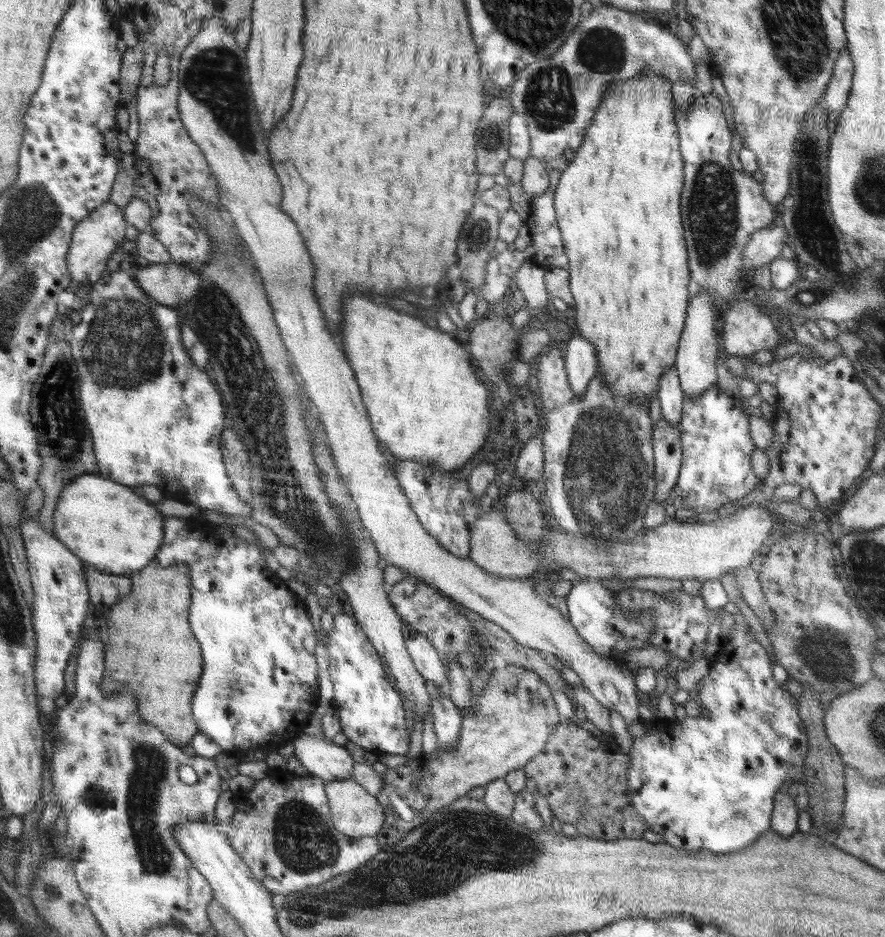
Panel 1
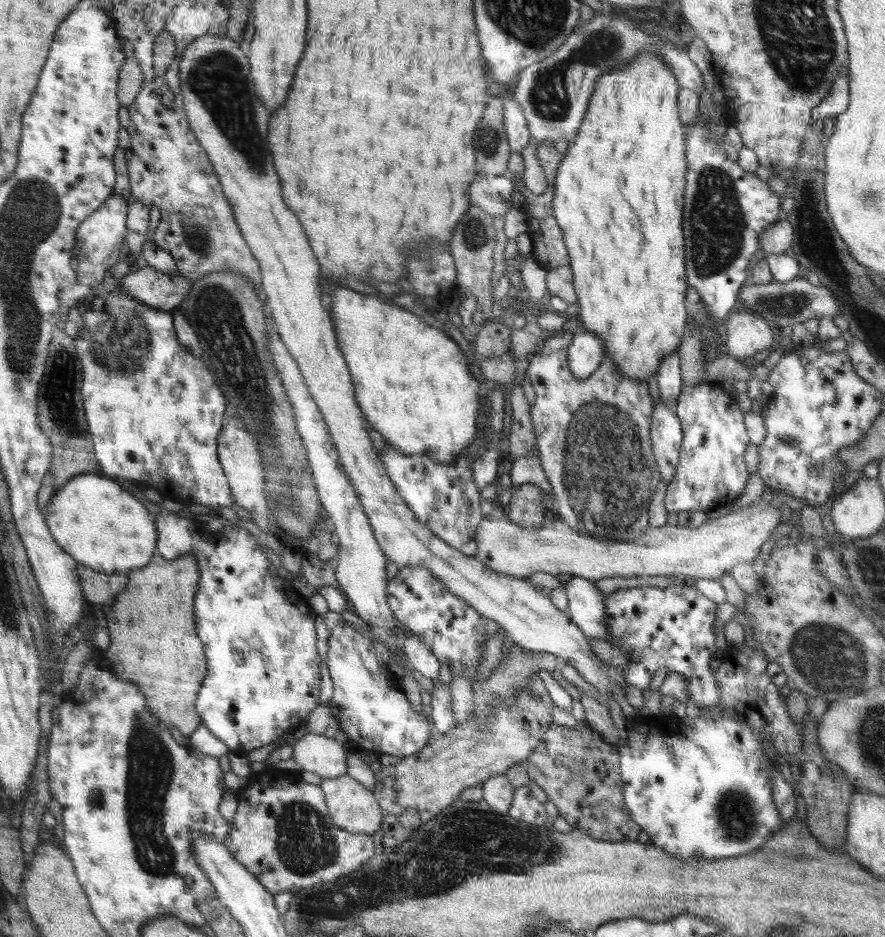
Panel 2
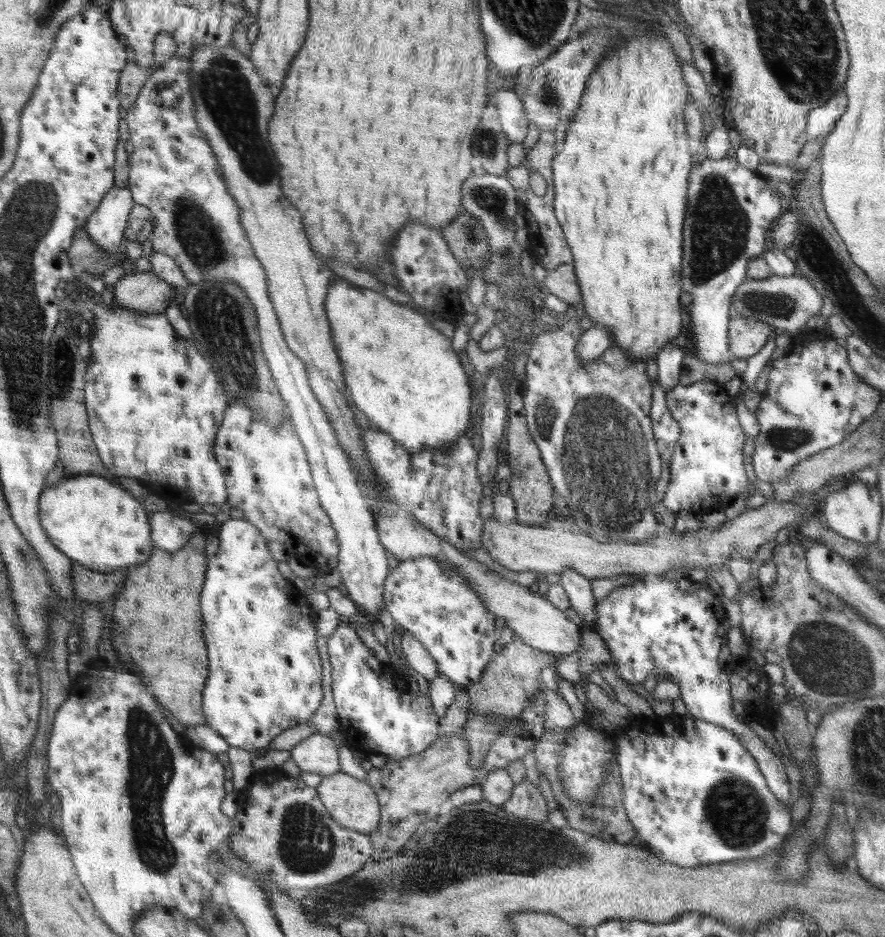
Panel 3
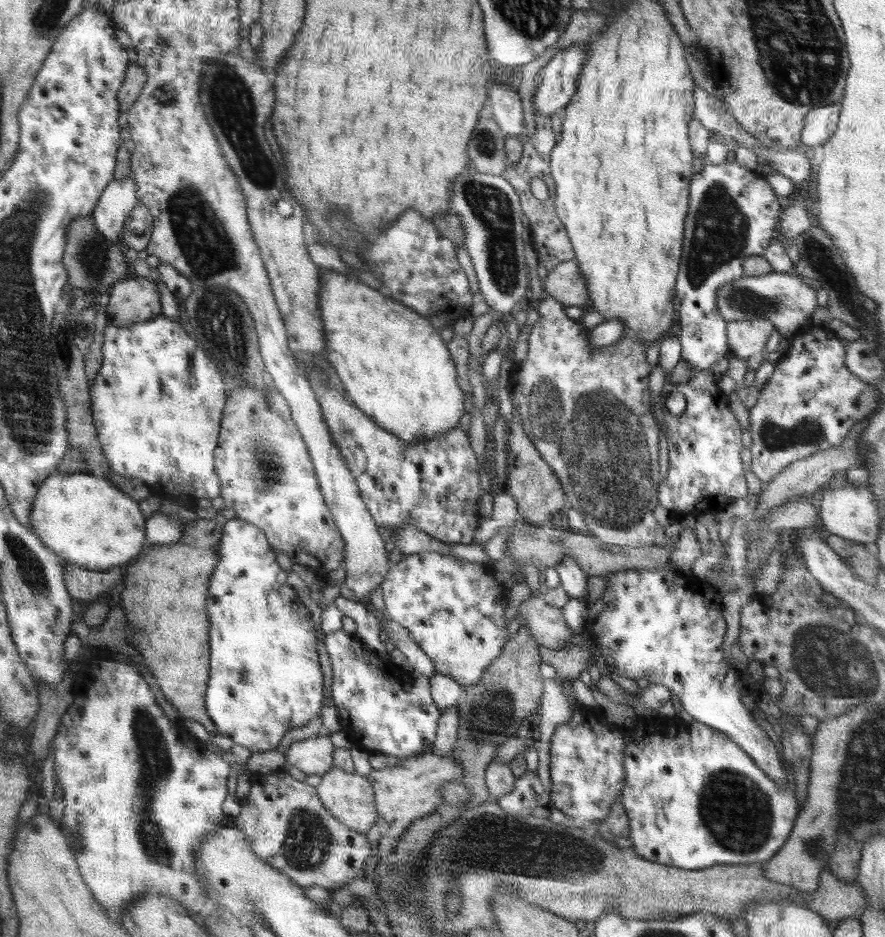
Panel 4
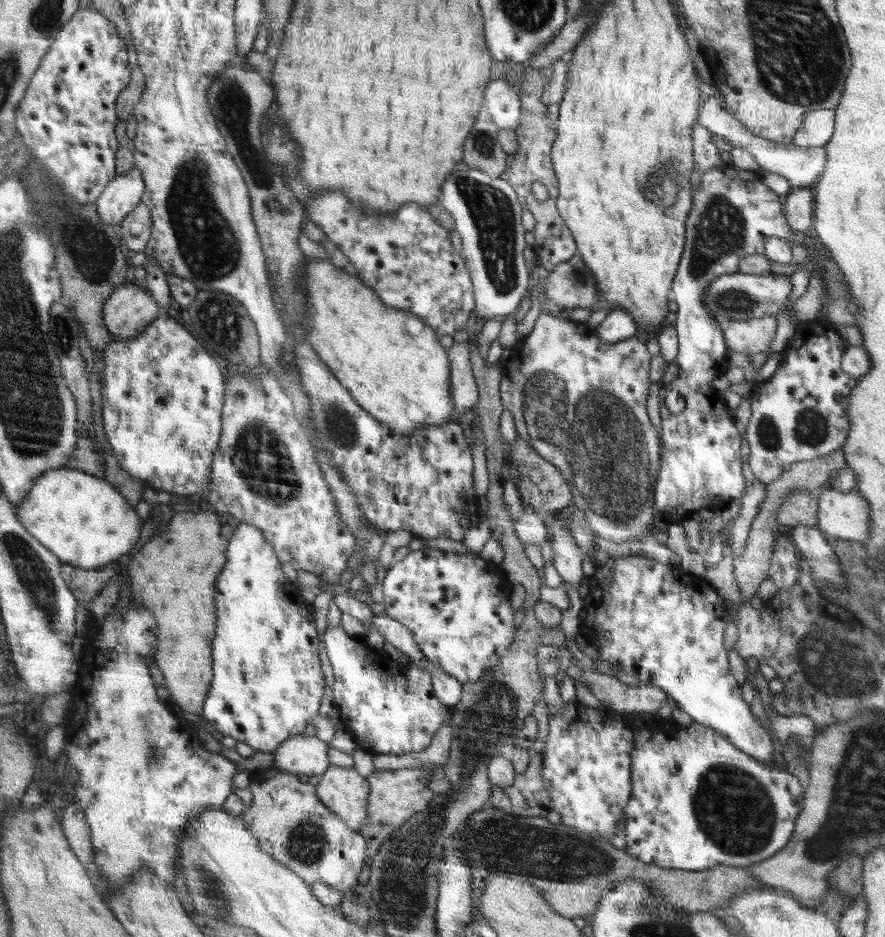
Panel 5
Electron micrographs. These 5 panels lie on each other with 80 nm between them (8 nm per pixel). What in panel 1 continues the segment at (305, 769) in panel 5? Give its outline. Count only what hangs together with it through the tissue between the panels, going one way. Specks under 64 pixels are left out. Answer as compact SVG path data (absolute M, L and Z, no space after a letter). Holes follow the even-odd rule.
M322 735L297 737L293 756L312 776L330 782L350 779L355 761L345 746L333 743Z

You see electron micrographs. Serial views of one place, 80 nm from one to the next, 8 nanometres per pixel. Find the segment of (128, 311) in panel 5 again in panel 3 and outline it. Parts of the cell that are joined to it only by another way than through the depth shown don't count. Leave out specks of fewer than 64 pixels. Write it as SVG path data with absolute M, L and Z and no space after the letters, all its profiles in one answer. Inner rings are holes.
M133 272L124 275L114 285L114 303L132 309L138 315L165 314L167 306L176 300L178 291L154 272Z

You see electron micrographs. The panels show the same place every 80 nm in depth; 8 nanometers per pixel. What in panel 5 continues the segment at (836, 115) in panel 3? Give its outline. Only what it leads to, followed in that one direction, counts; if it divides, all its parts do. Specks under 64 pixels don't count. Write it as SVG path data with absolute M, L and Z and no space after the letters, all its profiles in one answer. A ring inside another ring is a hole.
M833 110L809 112L802 126L794 133L791 144L800 148L824 146L833 135L834 125Z

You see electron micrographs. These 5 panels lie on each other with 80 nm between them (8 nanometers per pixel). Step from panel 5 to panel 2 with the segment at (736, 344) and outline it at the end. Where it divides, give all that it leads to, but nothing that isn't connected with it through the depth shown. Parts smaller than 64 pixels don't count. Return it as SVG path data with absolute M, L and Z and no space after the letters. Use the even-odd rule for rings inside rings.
M748 310L732 311L726 324L727 354L738 360L753 357L778 342L780 333L769 322Z

